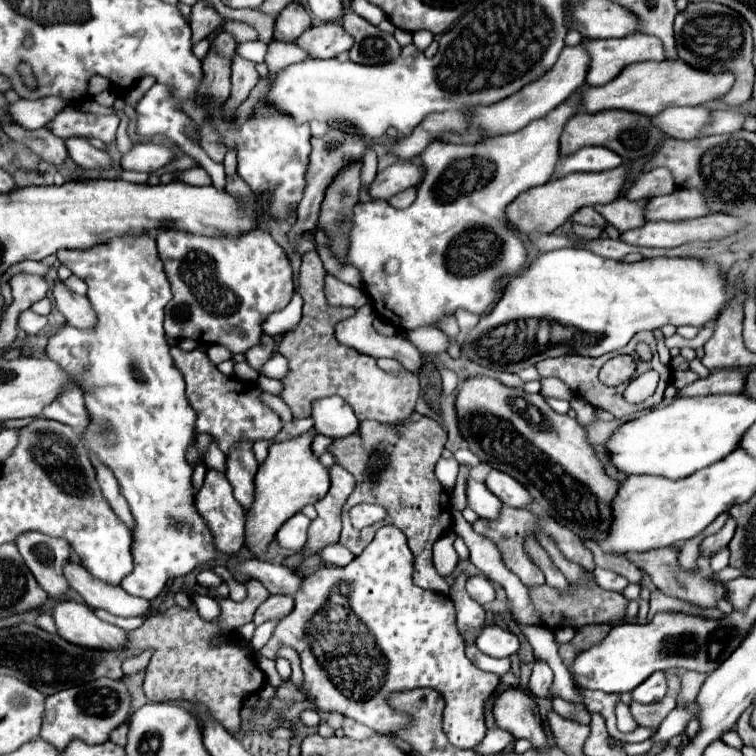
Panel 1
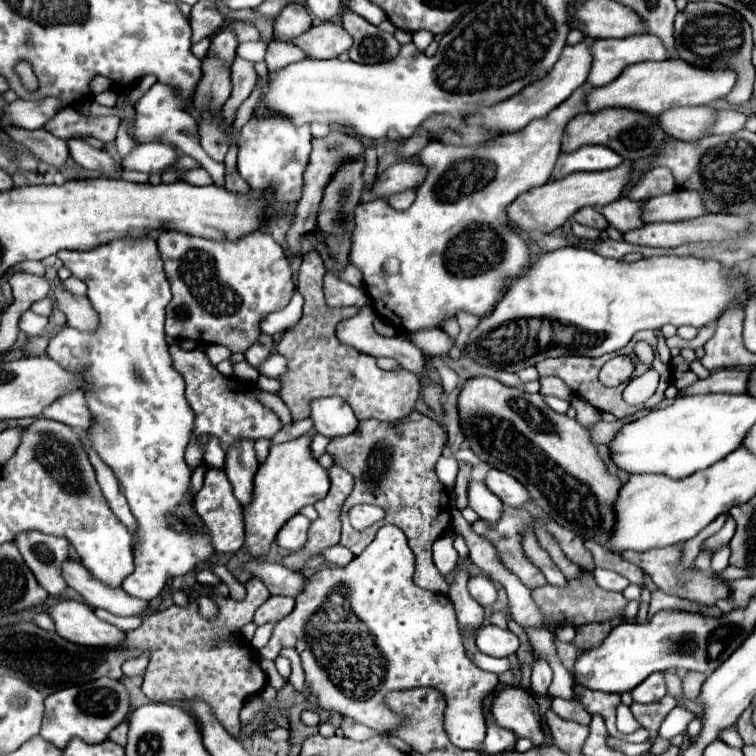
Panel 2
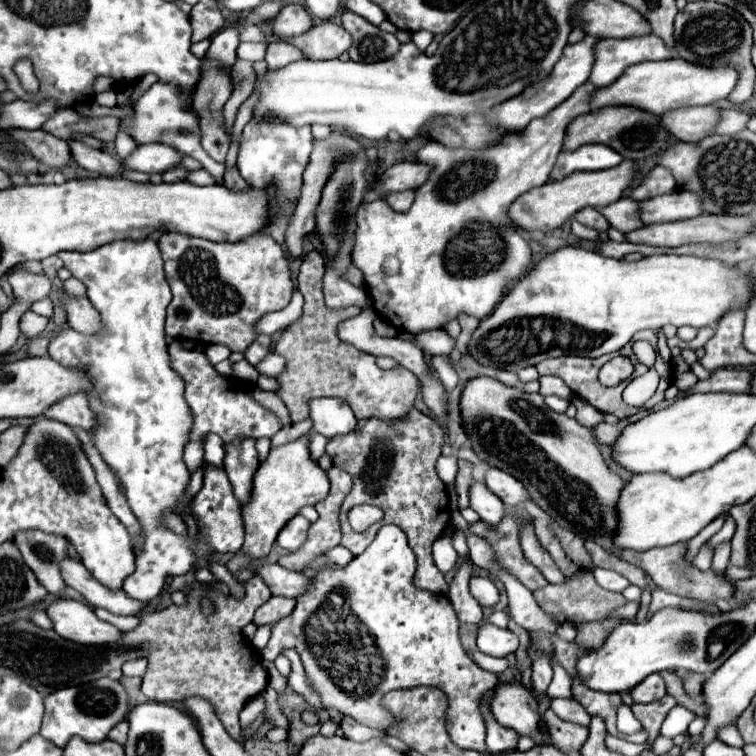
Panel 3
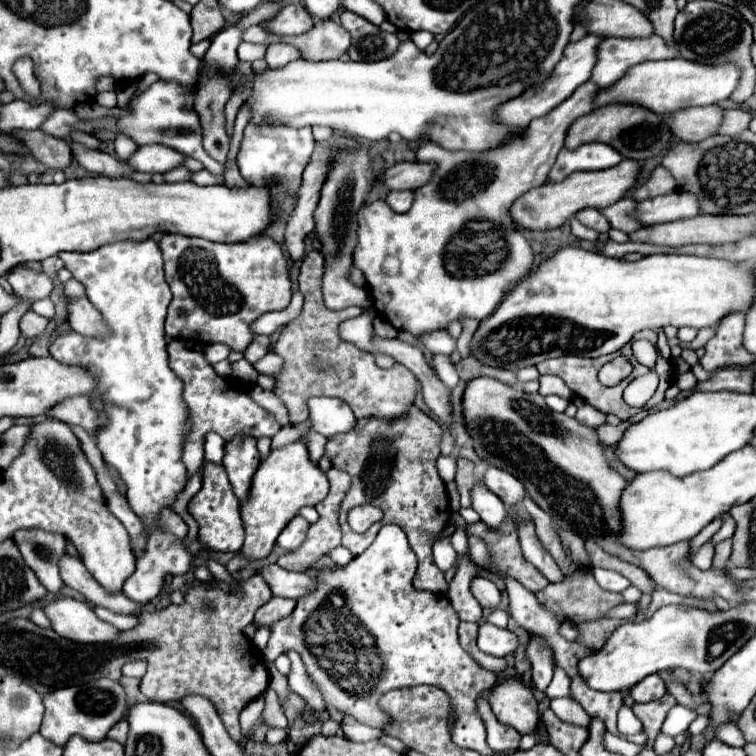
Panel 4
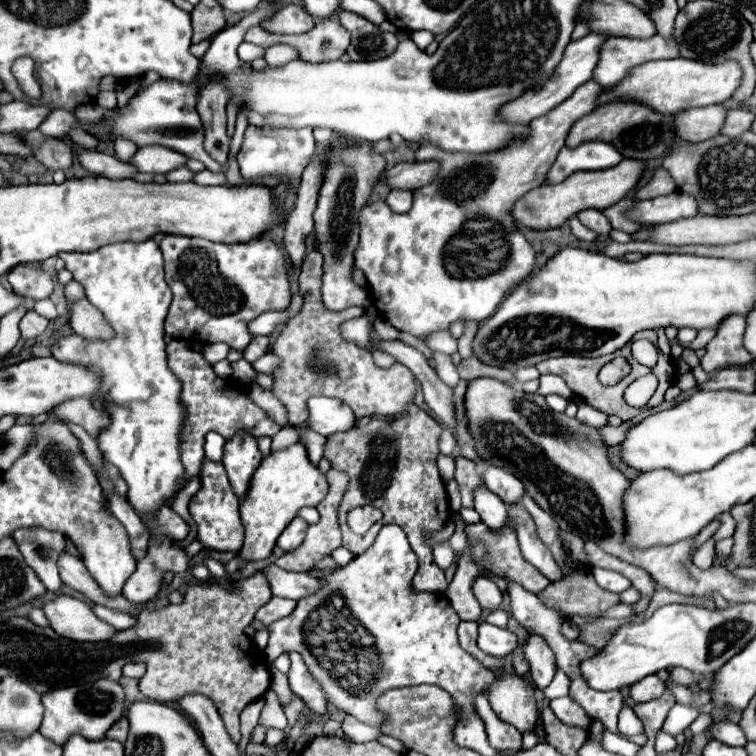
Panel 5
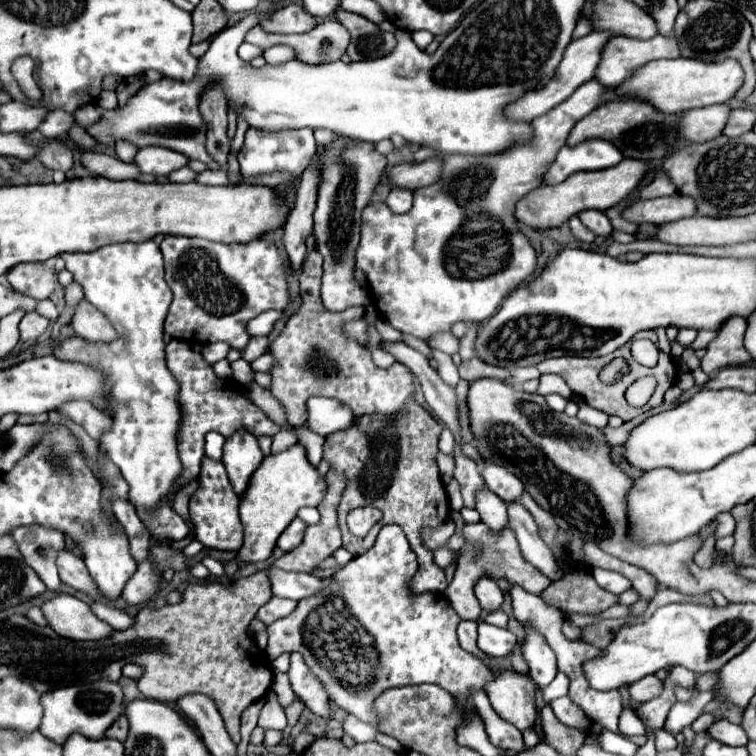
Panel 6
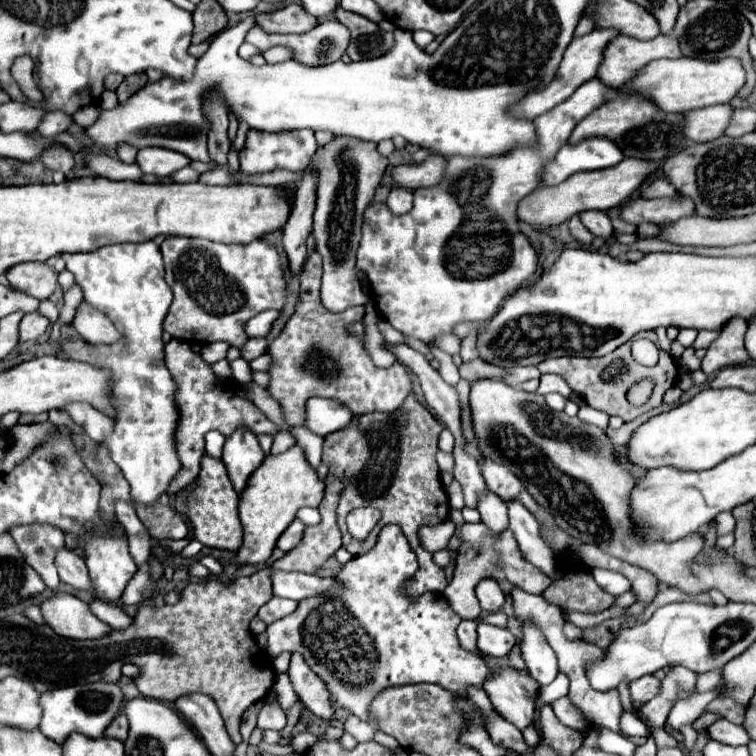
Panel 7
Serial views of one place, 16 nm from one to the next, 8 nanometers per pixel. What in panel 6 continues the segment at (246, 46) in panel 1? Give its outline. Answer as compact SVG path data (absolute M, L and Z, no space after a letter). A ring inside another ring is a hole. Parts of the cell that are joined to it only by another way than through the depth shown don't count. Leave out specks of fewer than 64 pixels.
M243 42L238 49L238 55L241 59L250 62L255 57L262 56L263 51L250 43Z

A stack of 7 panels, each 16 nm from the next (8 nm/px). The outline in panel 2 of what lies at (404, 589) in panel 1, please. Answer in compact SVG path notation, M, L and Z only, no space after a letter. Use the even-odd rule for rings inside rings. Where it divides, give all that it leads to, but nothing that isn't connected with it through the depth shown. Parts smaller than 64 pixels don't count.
M382 526L372 544L348 566L326 566L306 578L302 592L294 598L294 610L276 624L272 638L260 650L260 654L266 658L266 650L280 650L282 646L294 648L302 658L306 686L318 698L318 706L322 710L336 710L342 716L350 716L382 734L388 734L406 722L404 716L392 712L384 704L388 692L410 690L418 686L436 688L446 698L444 730L450 742L458 748L476 750L486 736L484 702L490 694L494 694L498 676L480 670L466 656L452 600L446 594L418 588L412 582L412 574L414 554L408 548L404 532L400 532L396 526Z

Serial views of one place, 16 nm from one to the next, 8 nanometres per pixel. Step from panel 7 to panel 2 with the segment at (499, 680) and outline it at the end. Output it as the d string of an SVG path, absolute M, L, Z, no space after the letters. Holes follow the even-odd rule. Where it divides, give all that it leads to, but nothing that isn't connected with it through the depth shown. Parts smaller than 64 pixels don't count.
M518 686L496 692L492 698L492 714L496 718L496 724L514 732L516 738L528 738L536 748L546 746L538 704L530 692Z

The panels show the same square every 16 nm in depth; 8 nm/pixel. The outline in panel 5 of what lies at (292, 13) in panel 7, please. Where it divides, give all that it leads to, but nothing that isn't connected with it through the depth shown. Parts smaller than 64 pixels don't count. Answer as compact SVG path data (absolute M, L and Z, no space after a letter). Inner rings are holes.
M296 4L280 8L270 20L262 22L262 28L274 34L304 34L314 26L312 16Z

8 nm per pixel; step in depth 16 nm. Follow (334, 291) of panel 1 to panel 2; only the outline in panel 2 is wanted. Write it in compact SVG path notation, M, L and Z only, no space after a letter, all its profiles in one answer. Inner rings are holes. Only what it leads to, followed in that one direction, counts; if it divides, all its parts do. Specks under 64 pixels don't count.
M332 272L324 276L324 294L326 294L328 306L334 306L334 308L342 308L342 306L360 308L364 304L370 304L370 296L366 294L364 288L354 288L352 284L342 282Z

